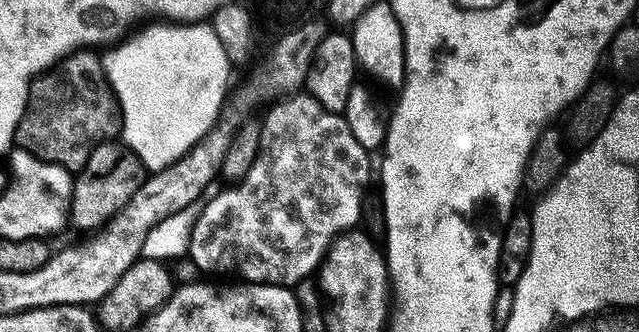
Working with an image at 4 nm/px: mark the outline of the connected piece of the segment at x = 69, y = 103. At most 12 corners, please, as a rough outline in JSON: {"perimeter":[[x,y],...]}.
{"perimeter":[[93,50],[37,77],[24,151],[70,170],[121,135]]}

